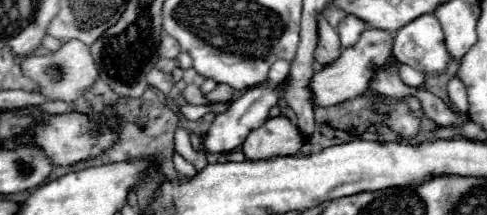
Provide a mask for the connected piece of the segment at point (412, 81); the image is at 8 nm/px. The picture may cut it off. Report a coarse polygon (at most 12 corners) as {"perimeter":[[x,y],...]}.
{"perimeter":[[399,68],[399,78],[413,88],[425,84],[425,74],[409,68]]}

